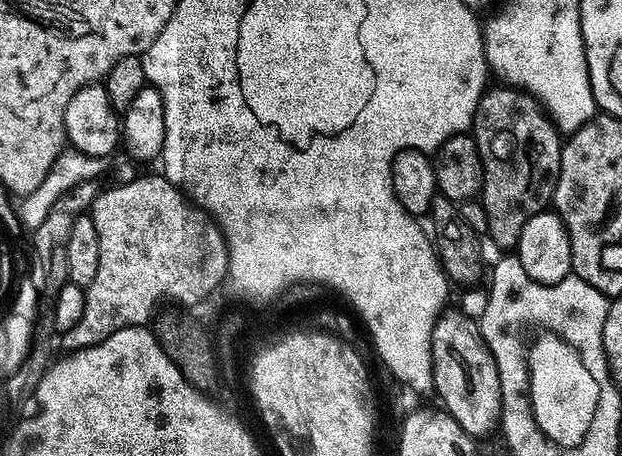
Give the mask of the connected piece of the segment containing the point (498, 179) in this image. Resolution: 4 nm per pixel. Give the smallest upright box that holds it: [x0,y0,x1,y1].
[470,83,564,251]

